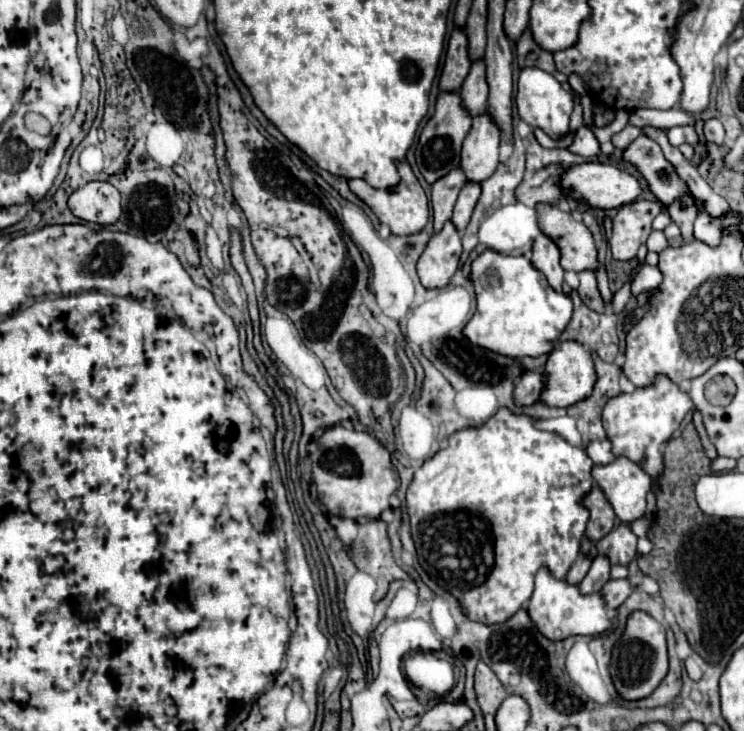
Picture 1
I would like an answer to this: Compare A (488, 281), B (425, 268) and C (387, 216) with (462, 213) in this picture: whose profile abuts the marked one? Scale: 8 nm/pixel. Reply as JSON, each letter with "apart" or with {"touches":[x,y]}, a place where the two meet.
{"A":"apart","B":{"touches":[455,226]},"C":"apart"}

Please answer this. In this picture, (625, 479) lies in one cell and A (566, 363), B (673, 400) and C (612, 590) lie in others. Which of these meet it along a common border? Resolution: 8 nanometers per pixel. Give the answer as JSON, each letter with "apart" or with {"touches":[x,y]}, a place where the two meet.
{"A":"apart","B":{"touches":[639,464]},"C":"apart"}

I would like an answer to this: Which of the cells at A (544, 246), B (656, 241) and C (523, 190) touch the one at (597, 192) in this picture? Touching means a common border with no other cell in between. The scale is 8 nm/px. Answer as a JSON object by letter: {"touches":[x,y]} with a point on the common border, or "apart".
{"A":"apart","B":"apart","C":{"touches":[561,179]}}

